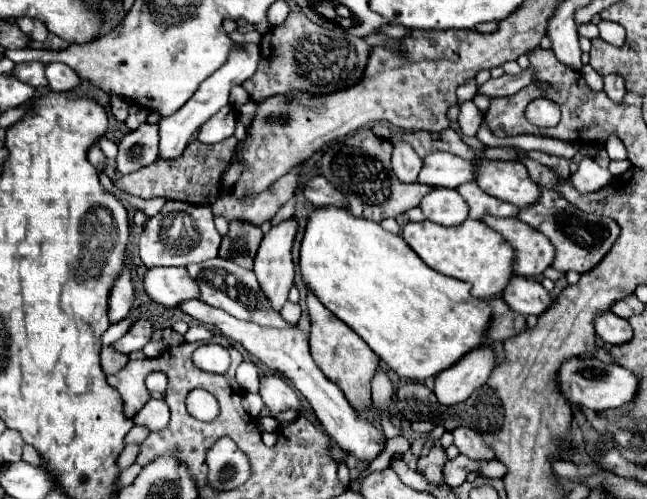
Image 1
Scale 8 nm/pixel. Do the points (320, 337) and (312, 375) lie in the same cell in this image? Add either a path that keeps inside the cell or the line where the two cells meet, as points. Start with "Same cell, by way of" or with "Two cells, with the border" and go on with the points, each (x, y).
Two cells, with the border (308, 332), (309, 349), (316, 366), (322, 370), (324, 376), (330, 382), (333, 382), (342, 390), (348, 402), (355, 408), (355, 411), (360, 413)

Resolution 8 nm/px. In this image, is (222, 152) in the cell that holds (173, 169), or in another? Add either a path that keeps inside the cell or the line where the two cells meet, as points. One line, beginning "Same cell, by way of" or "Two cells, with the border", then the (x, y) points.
Same cell, by way of (198, 159)

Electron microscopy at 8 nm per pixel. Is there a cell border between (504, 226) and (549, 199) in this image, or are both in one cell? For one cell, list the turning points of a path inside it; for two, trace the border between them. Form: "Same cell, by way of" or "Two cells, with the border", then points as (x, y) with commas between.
Two cells, with the border (517, 217), (528, 226), (534, 228), (534, 230), (539, 230), (539, 233), (546, 236), (554, 245), (555, 256), (551, 266)

